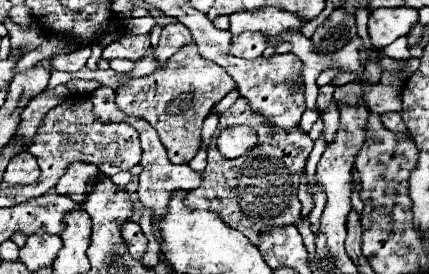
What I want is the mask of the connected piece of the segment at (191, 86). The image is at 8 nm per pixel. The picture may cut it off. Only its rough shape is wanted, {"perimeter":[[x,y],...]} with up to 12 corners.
{"perimeter":[[183,46],[123,80],[117,106],[145,118],[173,164],[199,150],[203,120],[235,80]]}

